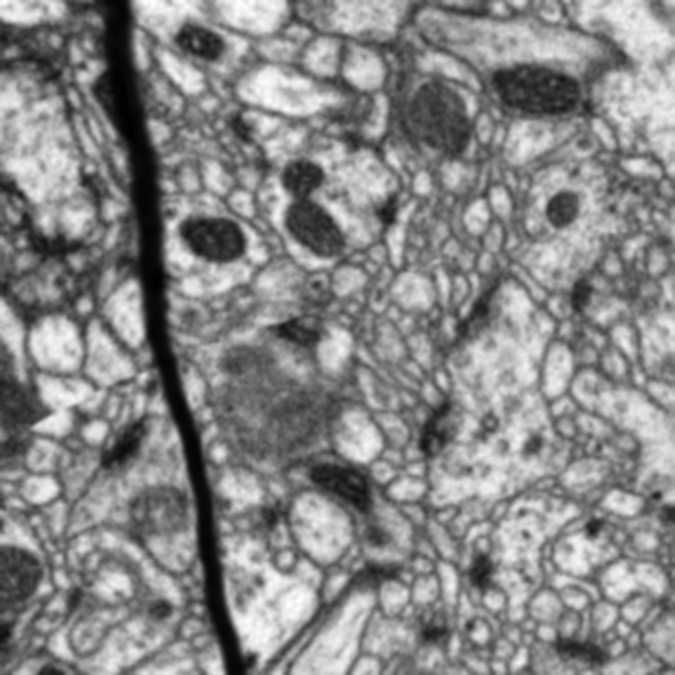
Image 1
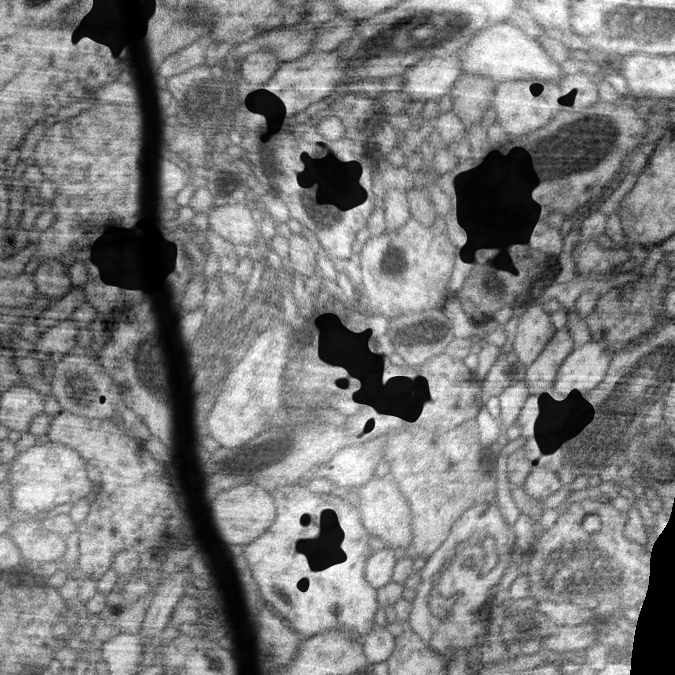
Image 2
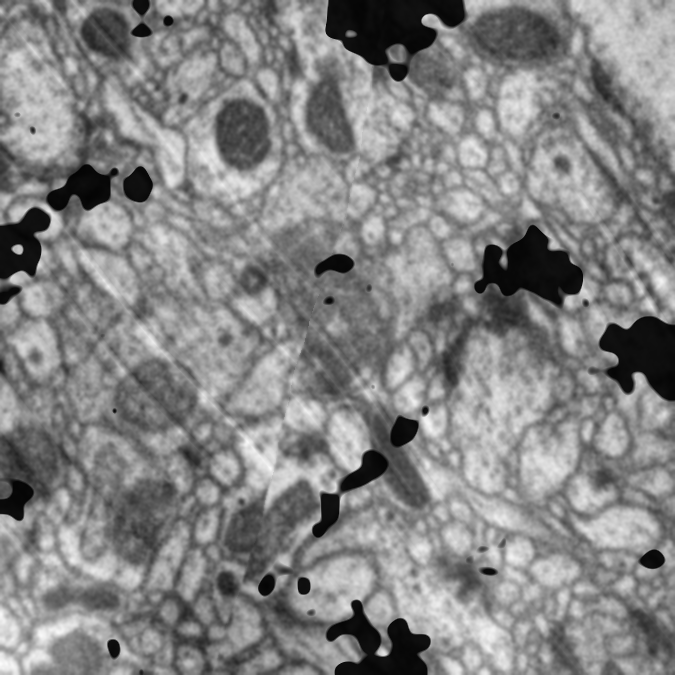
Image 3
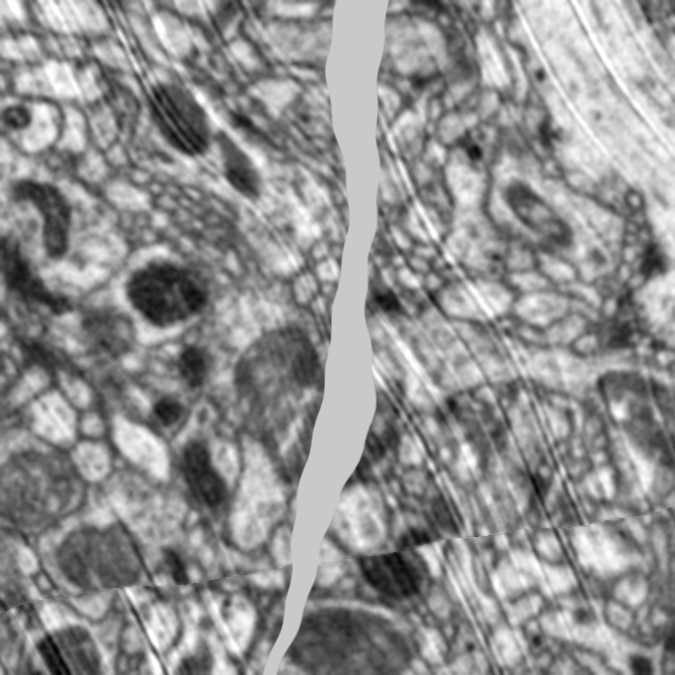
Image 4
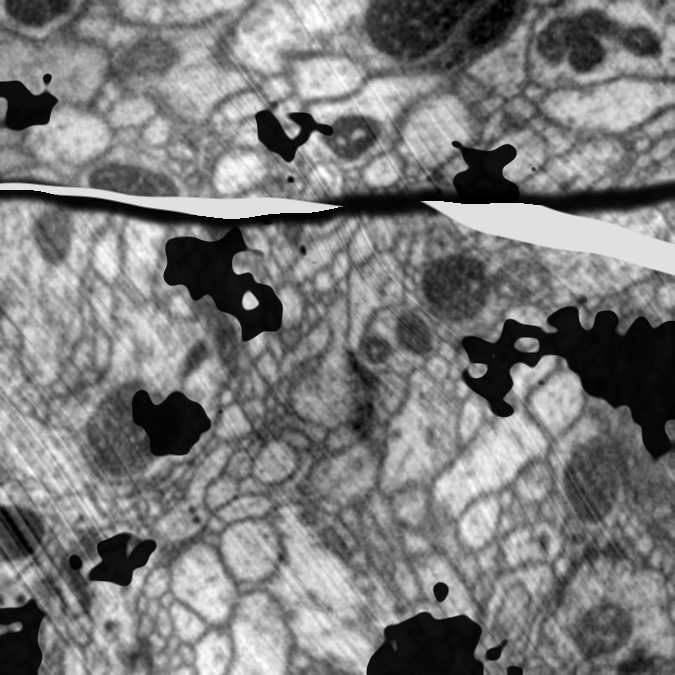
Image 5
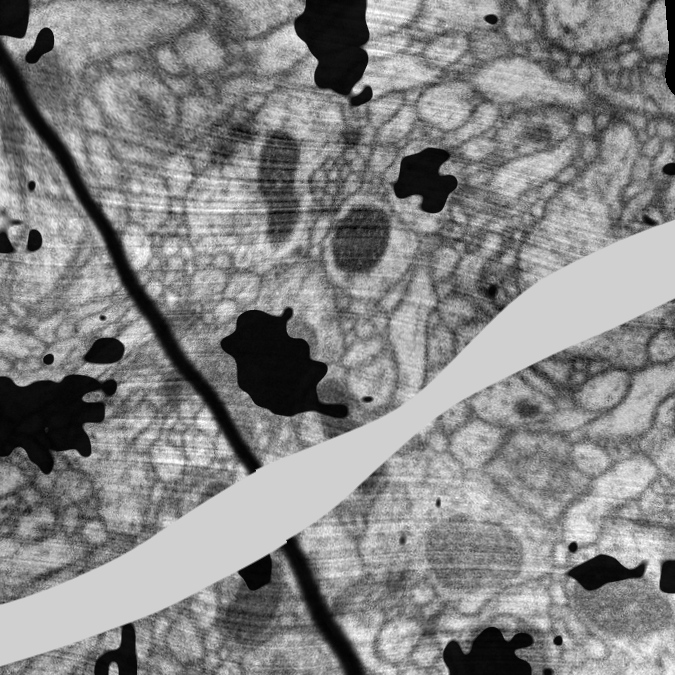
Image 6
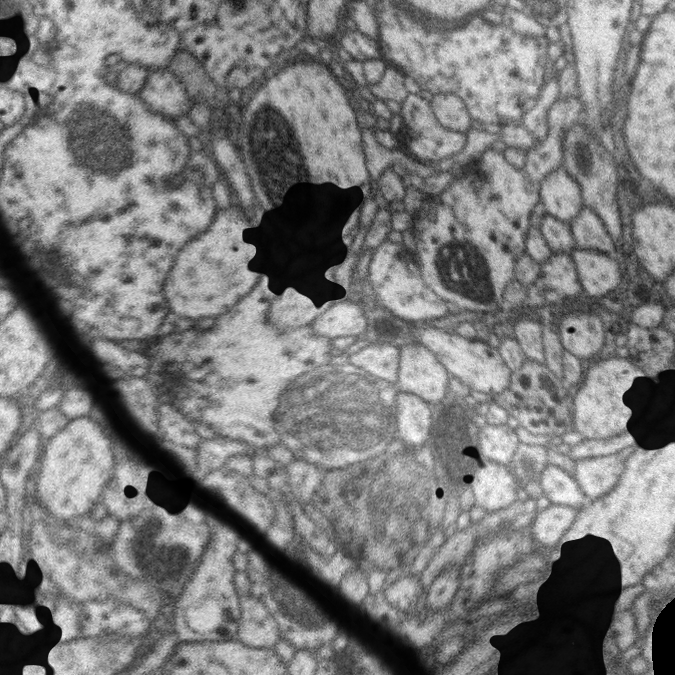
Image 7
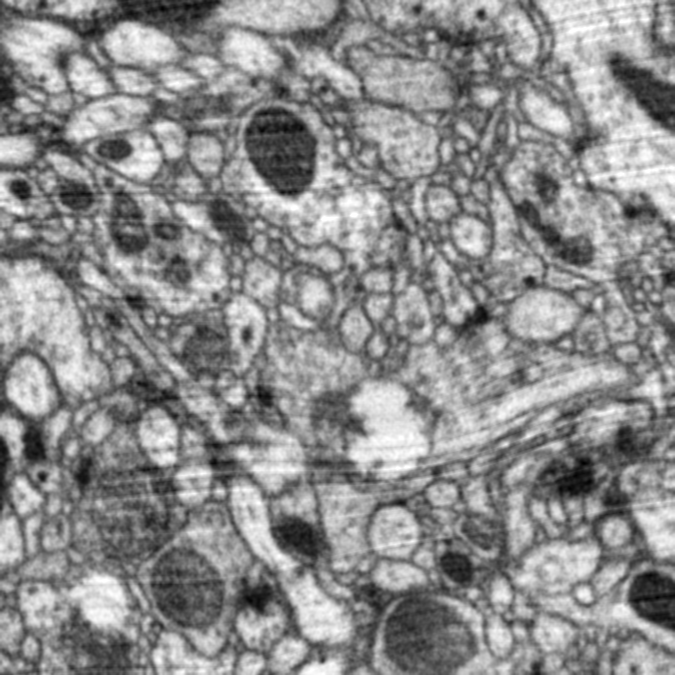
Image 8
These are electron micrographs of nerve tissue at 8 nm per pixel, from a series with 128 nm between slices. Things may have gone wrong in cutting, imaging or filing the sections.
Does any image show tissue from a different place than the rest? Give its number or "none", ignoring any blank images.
7

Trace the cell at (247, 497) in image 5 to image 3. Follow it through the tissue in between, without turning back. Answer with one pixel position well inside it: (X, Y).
(433, 421)

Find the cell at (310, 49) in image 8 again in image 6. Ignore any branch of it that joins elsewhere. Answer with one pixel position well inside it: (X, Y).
(203, 53)

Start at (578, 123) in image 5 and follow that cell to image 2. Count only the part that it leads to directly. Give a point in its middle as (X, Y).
(653, 78)

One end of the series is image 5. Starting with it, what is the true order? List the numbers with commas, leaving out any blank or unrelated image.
5, 2, 1, 3, 6, 4, 8

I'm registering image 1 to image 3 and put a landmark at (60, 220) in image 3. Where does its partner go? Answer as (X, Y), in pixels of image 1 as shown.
(76, 331)

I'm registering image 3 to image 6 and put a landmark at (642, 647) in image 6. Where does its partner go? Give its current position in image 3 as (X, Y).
(1, 524)

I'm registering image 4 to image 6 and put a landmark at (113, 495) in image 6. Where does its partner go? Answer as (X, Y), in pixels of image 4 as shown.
(513, 514)

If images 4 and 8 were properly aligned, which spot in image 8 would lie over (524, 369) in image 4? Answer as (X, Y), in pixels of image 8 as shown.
(584, 380)

